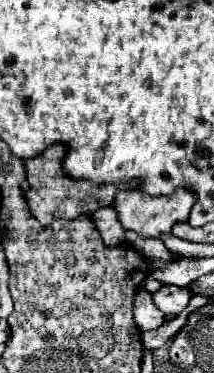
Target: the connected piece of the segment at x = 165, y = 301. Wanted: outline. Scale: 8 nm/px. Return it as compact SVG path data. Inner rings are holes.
M163 285L157 293L151 295L155 307L165 313L165 315L179 315L189 299L191 299L191 291L185 287L175 287L175 285Z

